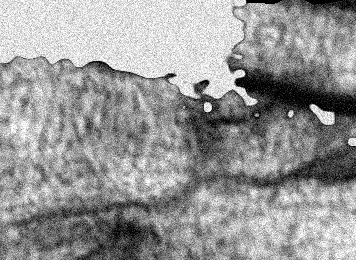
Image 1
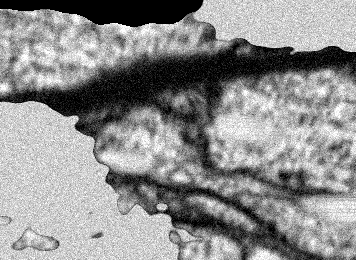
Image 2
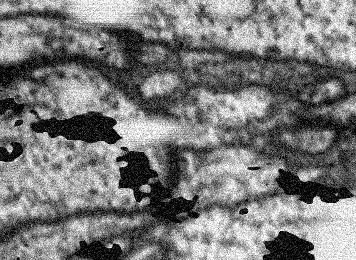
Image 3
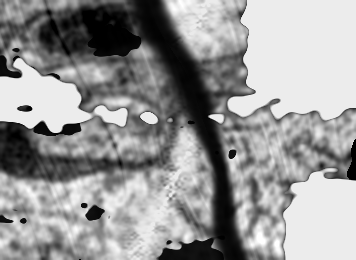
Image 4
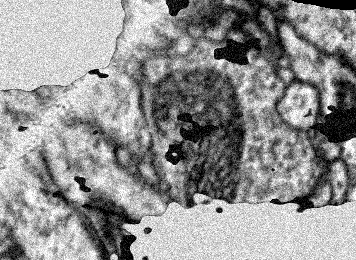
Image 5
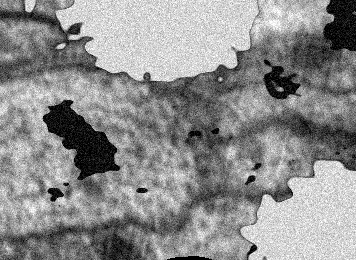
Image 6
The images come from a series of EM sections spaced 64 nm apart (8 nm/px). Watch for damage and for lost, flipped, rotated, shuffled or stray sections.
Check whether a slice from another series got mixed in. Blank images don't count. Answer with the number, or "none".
5

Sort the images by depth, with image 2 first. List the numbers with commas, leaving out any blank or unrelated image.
2, 3, 1, 6, 4

